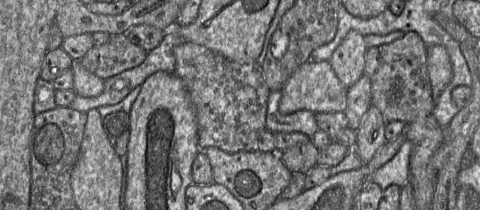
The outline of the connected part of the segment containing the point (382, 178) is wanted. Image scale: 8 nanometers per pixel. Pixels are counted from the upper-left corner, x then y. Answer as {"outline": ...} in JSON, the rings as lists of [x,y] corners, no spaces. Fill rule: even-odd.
{"outline":[[[406,140],[398,152],[373,173],[370,180],[378,184],[383,190],[392,184],[403,187],[411,182],[411,151],[412,145]]]}

